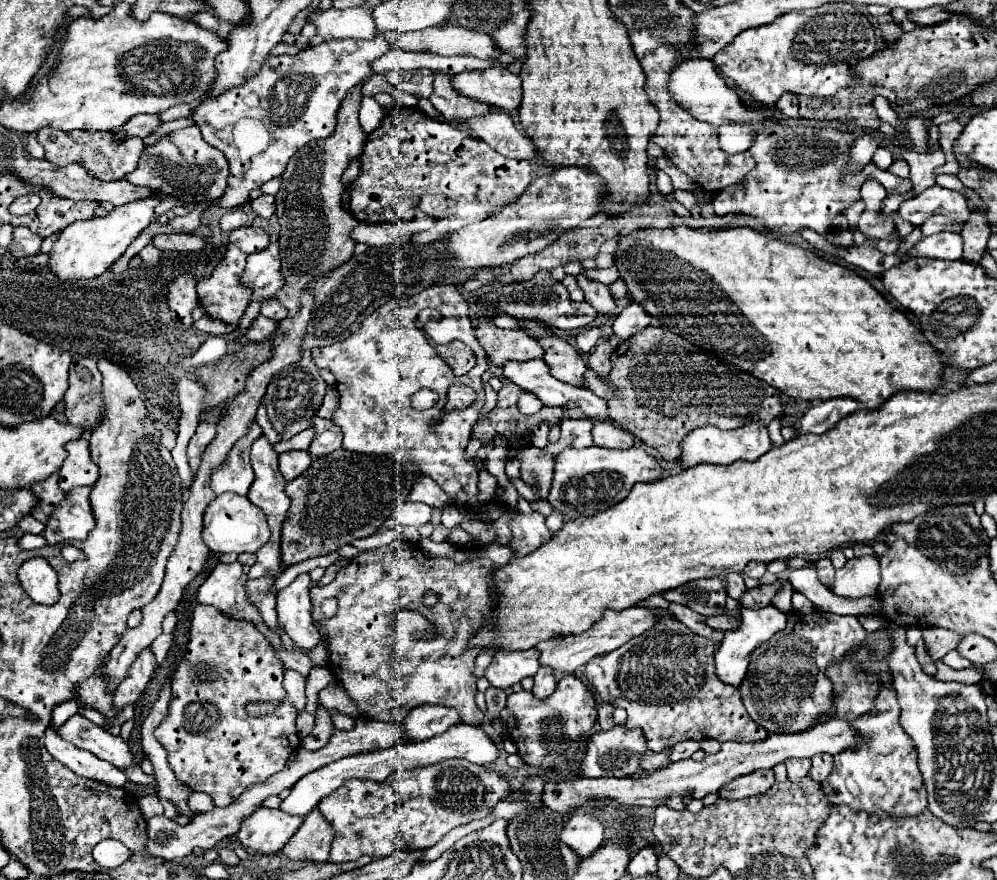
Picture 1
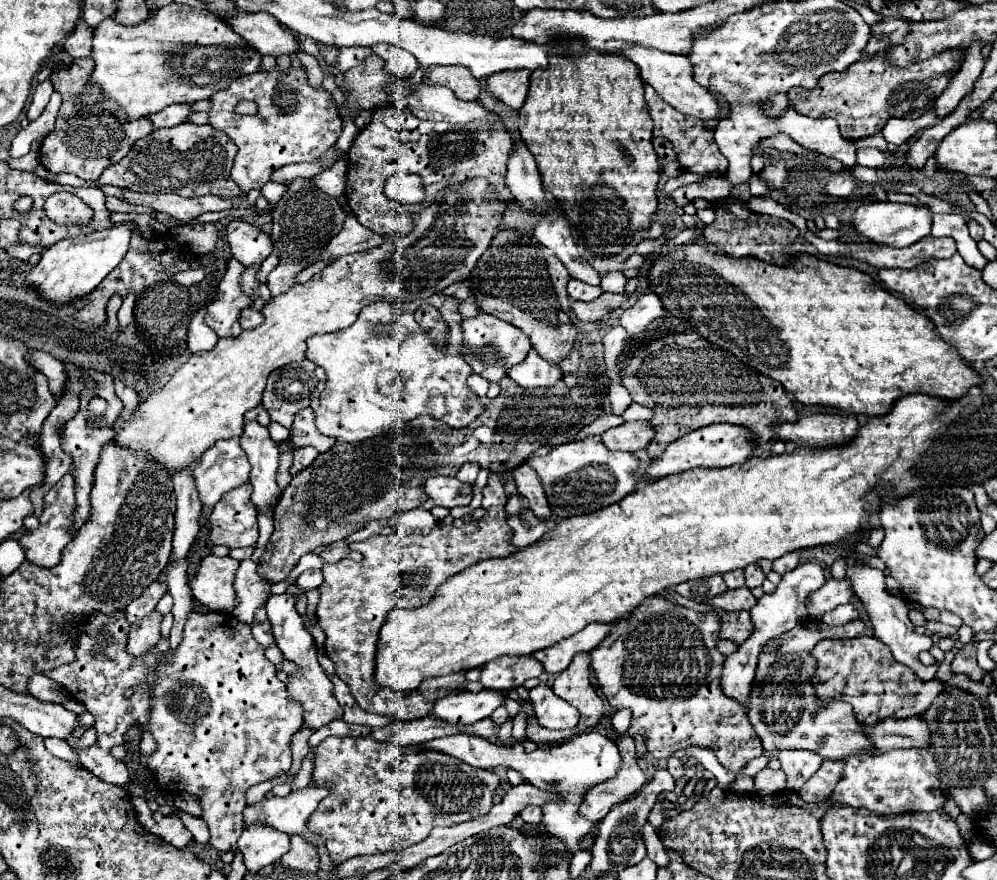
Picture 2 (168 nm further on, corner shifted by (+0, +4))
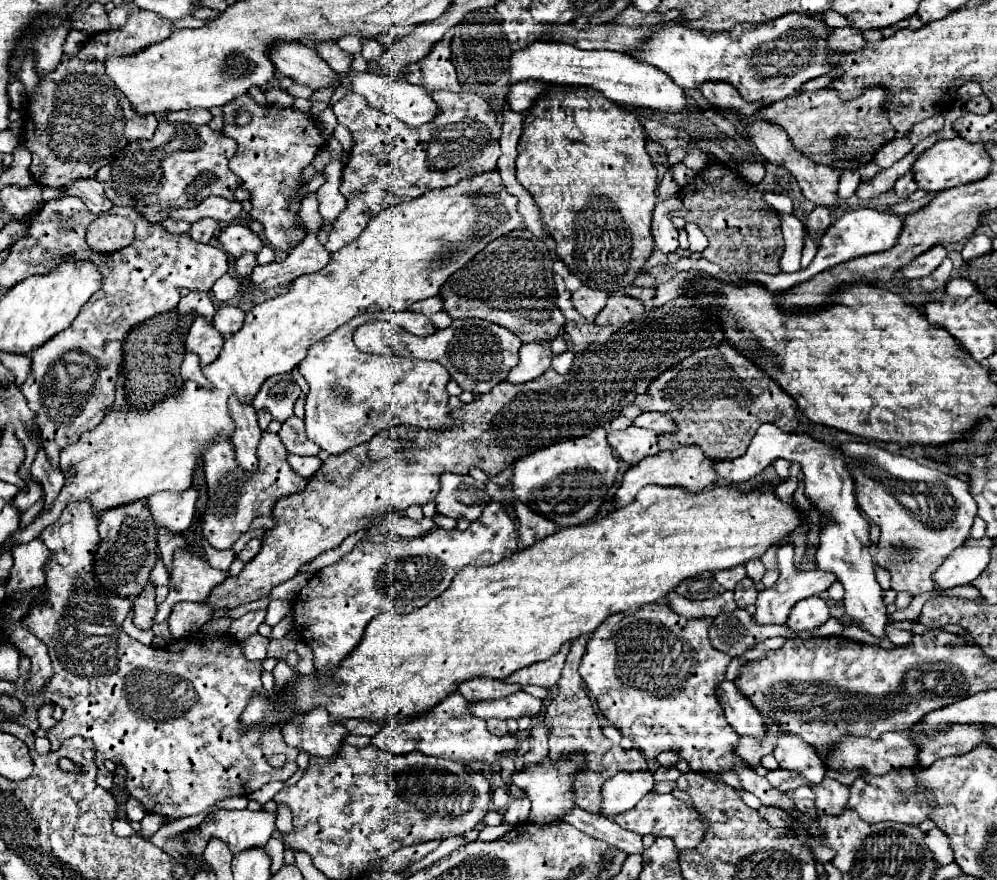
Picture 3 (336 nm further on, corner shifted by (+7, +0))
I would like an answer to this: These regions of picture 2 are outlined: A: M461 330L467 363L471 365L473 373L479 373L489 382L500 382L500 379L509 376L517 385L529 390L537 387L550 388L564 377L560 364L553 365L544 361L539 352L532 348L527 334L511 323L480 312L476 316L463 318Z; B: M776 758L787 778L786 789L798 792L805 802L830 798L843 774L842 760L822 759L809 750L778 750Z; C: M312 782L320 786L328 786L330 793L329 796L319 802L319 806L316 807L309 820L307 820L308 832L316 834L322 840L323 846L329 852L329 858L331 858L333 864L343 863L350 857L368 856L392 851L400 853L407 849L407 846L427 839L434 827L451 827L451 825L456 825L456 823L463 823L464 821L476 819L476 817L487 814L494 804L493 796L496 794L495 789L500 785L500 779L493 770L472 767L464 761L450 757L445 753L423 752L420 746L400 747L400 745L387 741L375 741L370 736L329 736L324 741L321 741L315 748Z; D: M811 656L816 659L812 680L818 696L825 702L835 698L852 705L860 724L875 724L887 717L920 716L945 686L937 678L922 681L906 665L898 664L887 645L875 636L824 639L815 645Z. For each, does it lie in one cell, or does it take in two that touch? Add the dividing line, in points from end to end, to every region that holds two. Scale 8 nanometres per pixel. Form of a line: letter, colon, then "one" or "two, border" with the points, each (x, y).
A: two, border (532, 348), (520, 362), (514, 364), (506, 372), (506, 375)
B: two, border (824, 759), (799, 788), (799, 791)
C: one
D: one

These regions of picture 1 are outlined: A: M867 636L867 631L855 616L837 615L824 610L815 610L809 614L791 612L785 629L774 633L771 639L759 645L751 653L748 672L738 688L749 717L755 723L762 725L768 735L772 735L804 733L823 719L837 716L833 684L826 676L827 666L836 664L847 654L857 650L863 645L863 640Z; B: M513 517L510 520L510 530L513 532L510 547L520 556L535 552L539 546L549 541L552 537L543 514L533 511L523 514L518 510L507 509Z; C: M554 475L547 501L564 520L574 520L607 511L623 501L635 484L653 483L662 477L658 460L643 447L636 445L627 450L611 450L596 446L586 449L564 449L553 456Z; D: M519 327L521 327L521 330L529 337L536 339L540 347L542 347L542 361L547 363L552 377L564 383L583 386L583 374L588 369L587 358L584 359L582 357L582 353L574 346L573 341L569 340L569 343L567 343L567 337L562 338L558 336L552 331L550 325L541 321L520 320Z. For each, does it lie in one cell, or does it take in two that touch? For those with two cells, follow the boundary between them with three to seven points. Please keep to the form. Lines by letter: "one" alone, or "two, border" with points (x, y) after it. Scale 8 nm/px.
A: one
B: one
C: one
D: one

